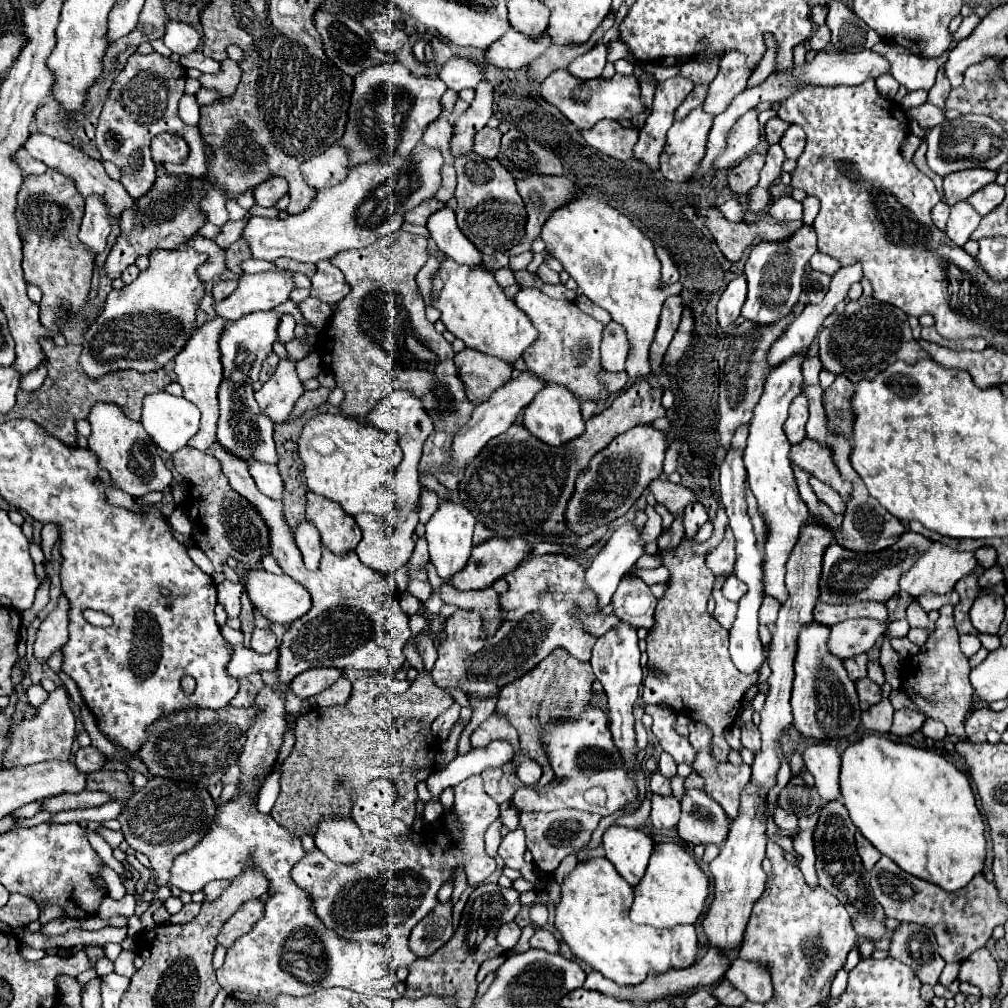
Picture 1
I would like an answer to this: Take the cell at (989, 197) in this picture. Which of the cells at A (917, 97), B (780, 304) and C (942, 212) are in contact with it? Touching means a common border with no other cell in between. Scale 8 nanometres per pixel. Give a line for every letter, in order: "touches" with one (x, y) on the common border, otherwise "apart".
A: apart
B: apart
C: apart

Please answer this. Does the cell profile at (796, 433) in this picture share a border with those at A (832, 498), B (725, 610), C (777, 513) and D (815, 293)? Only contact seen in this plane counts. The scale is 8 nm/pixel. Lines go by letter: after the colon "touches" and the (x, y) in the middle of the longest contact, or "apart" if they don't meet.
A: apart
B: apart
C: touches (786, 418)
D: apart

